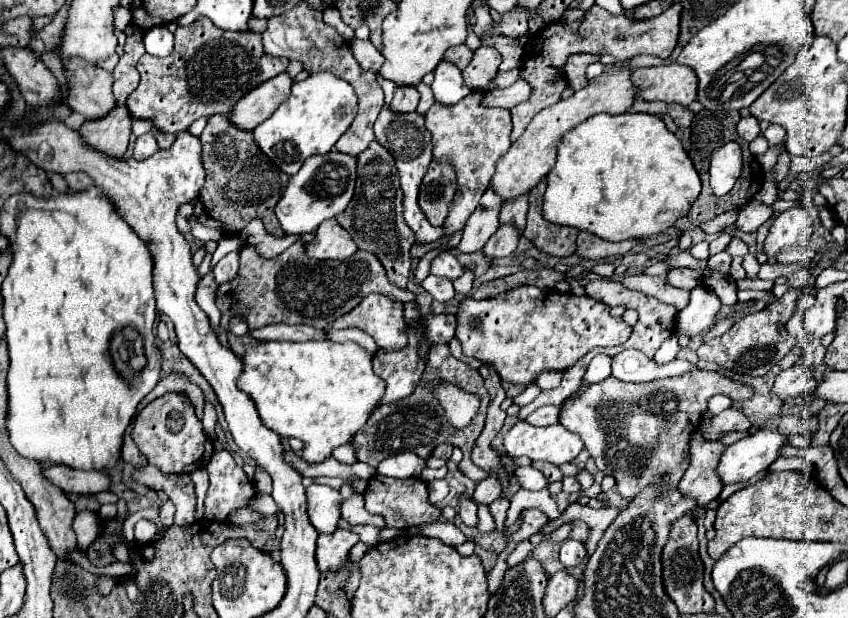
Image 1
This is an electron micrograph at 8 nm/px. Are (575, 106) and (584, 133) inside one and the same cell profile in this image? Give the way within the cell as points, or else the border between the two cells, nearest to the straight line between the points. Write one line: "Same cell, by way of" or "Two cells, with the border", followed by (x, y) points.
Two cells, with the border (546, 179), (552, 167), (556, 164), (556, 149), (564, 133), (576, 128), (576, 125), (579, 125), (582, 121), (600, 113), (614, 116), (628, 112)

